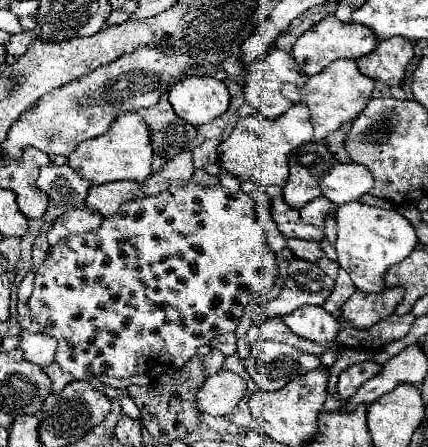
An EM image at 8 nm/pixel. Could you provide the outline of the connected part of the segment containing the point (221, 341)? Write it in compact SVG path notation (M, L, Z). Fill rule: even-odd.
M223 334L223 336L217 336L217 338L213 338L209 344L211 344L213 348L219 348L221 352L225 352L227 356L237 352L237 338L235 338L235 334Z

